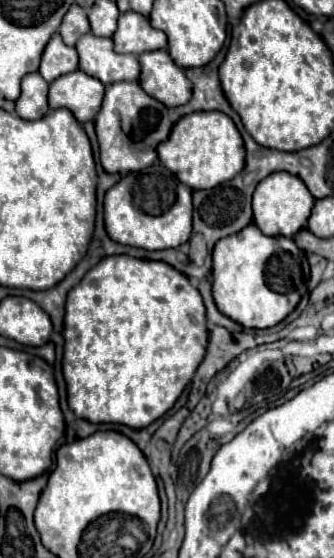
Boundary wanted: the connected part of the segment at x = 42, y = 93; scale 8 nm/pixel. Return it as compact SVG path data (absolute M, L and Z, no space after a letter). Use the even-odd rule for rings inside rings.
M38 72L24 76L22 96L16 100L16 114L24 120L40 120L48 110L48 82Z

